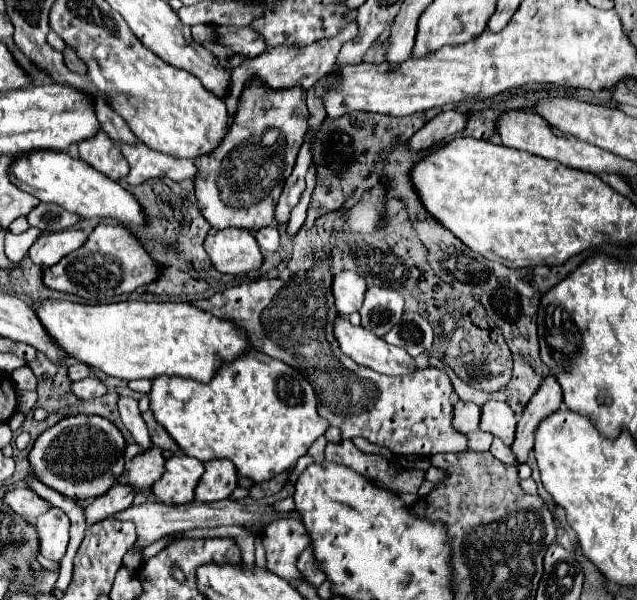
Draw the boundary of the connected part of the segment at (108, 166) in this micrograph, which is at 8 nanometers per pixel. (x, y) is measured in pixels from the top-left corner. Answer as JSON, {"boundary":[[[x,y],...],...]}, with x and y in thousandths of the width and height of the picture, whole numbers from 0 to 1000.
{"boundary":[[[155,218],[149,228],[127,235],[124,242],[124,262],[159,285],[162,292],[174,295],[177,302],[187,302],[203,292],[203,272],[196,268],[187,242],[181,242],[165,218]]]}

